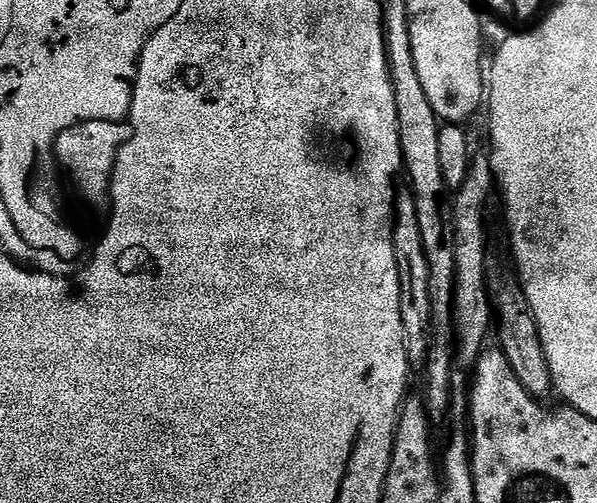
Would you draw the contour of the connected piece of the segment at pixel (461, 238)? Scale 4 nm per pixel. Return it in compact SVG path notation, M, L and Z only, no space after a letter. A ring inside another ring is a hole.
M487 156L471 158L468 178L454 193L454 216L452 230L456 244L456 300L454 302L454 337L458 365L468 369L480 357L488 328L494 325L492 300L488 297L488 263L490 254L484 235L484 208L488 205L488 192L494 189L492 162ZM456 199L456 201L455 201Z

